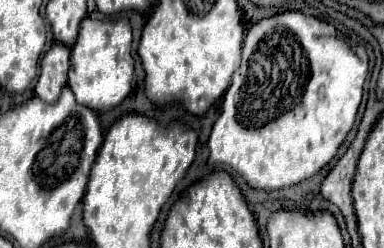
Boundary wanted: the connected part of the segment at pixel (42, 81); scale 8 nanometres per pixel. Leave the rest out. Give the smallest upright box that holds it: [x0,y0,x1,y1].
[34,43,70,103]

